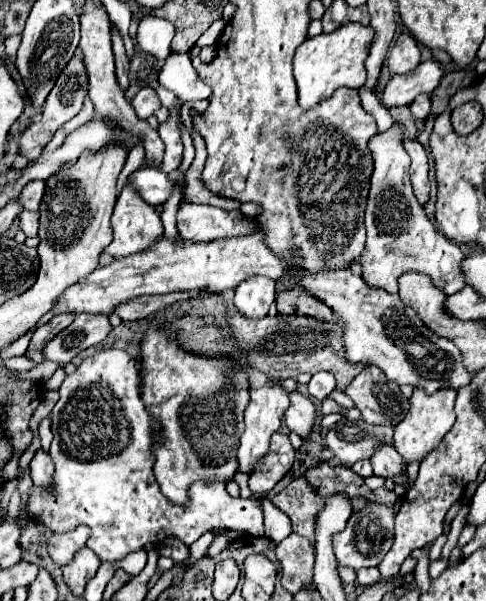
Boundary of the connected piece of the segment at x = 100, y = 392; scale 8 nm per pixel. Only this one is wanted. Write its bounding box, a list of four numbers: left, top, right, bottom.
[29,349,263,561]

